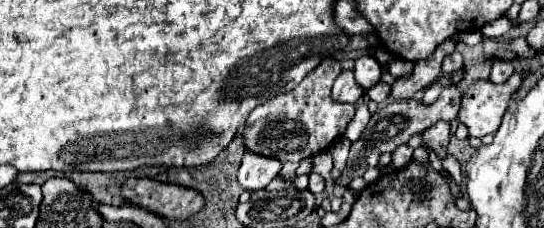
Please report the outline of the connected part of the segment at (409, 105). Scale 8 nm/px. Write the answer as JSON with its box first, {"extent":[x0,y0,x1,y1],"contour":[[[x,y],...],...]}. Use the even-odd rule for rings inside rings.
{"extent":[336,86,460,188],"contour":[[[458,86],[446,88],[440,94],[440,98],[436,102],[432,102],[432,104],[422,104],[416,98],[410,98],[410,100],[388,100],[386,104],[382,104],[378,108],[376,114],[372,114],[372,118],[370,118],[368,126],[364,128],[360,140],[356,140],[352,144],[352,150],[350,150],[350,156],[348,156],[348,164],[346,164],[344,172],[336,178],[336,184],[346,188],[354,178],[364,176],[364,172],[368,168],[376,168],[378,166],[378,160],[380,160],[380,156],[384,152],[394,152],[398,146],[408,144],[408,140],[414,134],[430,128],[438,120],[444,120],[444,122],[456,120],[458,106],[460,106],[460,90],[458,90]]]}

